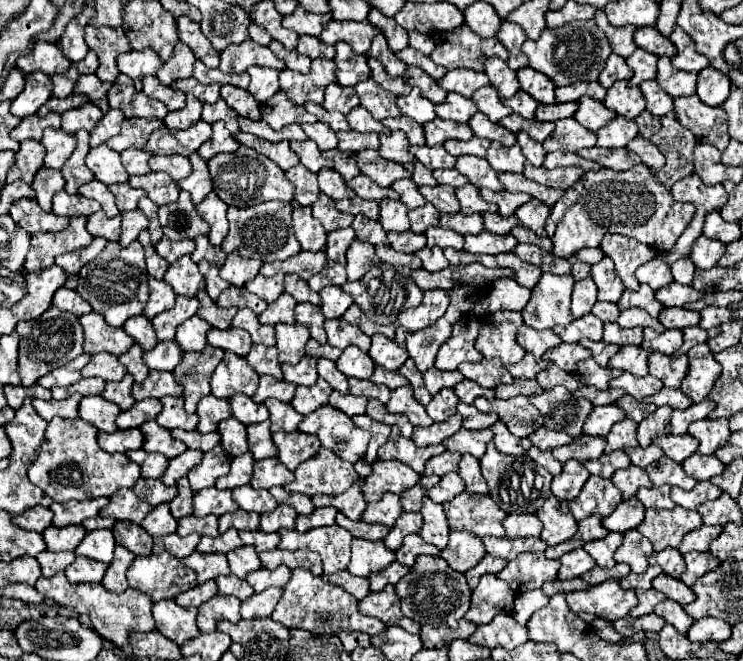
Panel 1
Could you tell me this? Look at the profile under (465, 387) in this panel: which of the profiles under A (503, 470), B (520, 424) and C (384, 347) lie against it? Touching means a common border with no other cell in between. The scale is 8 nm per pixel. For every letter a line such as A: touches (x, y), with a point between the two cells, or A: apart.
A: apart
B: touches (484, 397)
C: apart

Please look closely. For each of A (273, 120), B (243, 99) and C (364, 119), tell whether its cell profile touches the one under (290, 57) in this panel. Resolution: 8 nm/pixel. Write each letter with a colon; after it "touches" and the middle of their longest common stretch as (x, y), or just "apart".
A: apart
B: apart
C: apart

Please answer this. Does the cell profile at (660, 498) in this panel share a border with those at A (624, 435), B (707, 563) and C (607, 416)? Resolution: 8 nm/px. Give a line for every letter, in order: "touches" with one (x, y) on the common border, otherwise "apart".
A: apart
B: apart
C: apart

